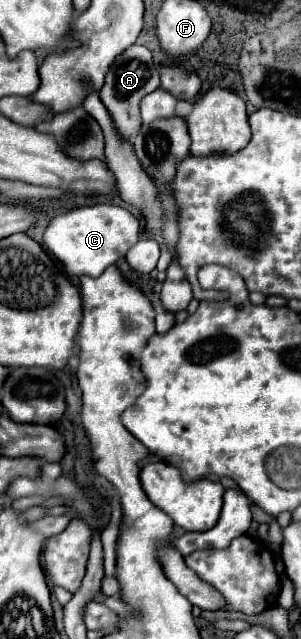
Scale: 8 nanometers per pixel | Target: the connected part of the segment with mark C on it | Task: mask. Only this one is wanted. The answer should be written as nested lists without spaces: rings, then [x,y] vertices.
[[[91,205],[57,215],[45,229],[45,247],[65,265],[67,273],[99,277],[109,265],[125,257],[125,253],[139,241],[141,223],[127,209],[117,205]]]

